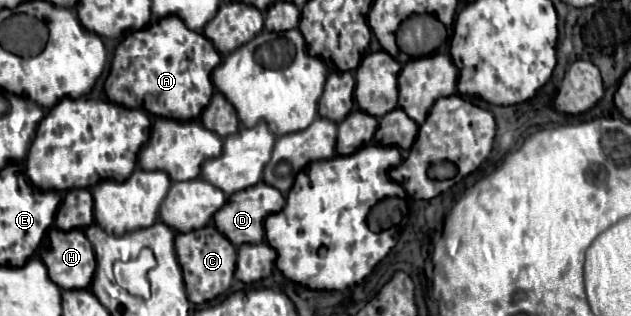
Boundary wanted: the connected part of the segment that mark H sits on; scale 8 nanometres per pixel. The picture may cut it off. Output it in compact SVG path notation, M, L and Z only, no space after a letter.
M52 229L50 247L42 251L50 279L62 289L86 289L92 283L96 259L84 231Z

